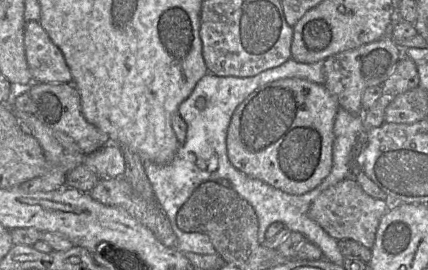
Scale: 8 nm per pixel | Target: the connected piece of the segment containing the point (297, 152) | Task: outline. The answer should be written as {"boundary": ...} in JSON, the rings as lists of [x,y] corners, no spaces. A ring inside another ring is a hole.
{"boundary":[[[300,78],[272,81],[254,90],[234,111],[226,144],[231,164],[246,175],[291,195],[315,189],[330,174],[335,141],[334,122],[339,105],[323,84]]]}

